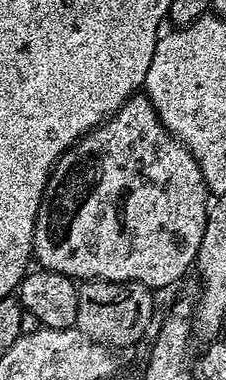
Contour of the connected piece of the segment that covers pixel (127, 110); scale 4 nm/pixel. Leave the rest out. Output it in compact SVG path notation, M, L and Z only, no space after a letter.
M139 92L63 152L50 171L34 225L32 258L41 269L82 282L139 282L159 292L191 273L198 261L207 213L208 191L200 164L158 119L145 93Z

